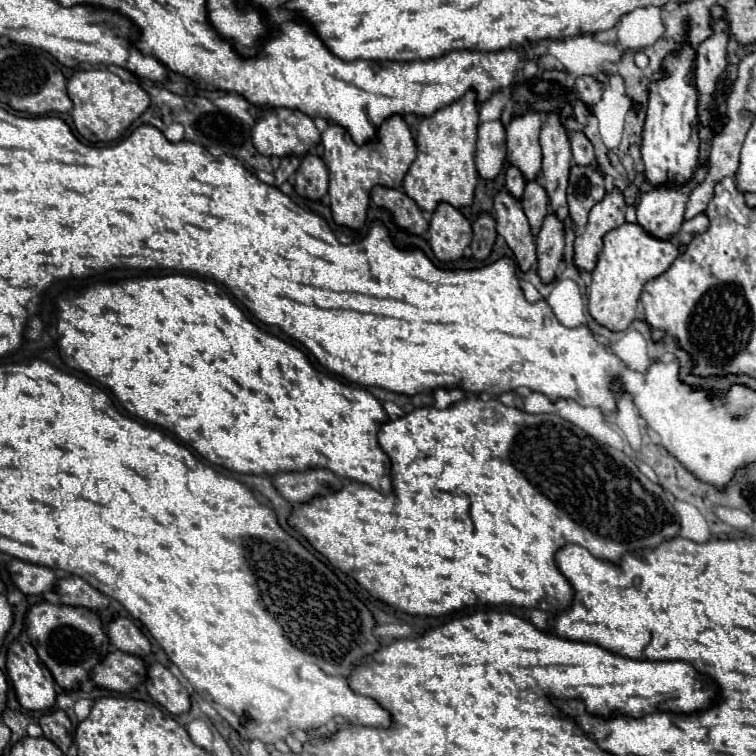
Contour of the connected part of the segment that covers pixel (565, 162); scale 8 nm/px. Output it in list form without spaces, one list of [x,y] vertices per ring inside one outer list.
[[[556,113],[548,115],[544,121],[544,129],[540,133],[540,147],[542,147],[542,177],[544,177],[542,187],[550,197],[550,211],[556,213],[560,207],[566,205],[568,173],[572,165],[570,141]]]

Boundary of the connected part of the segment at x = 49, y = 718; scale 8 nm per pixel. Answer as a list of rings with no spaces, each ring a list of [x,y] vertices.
[[[52,709],[50,713],[42,715],[38,725],[44,731],[44,737],[54,741],[62,751],[68,751],[72,745],[72,723],[62,709]]]

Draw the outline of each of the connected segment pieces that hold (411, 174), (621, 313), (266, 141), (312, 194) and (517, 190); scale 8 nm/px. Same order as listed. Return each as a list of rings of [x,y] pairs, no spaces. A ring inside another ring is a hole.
[[[468,91],[456,103],[446,105],[434,115],[420,121],[416,133],[418,155],[404,177],[404,193],[416,201],[416,205],[432,213],[438,207],[438,201],[450,201],[456,209],[470,207],[474,199],[474,187],[477,185],[478,173],[474,167],[478,129],[478,107],[476,93]]]
[[[702,213],[690,221],[682,223],[682,229],[676,237],[670,241],[658,241],[644,233],[640,225],[624,223],[622,227],[606,233],[604,237],[604,249],[598,257],[596,269],[592,271],[592,289],[588,299],[588,311],[592,319],[610,329],[610,331],[626,331],[628,325],[636,319],[636,309],[640,301],[640,293],[648,281],[662,275],[678,257],[678,245],[688,245],[698,233],[704,233],[708,229],[710,221]]]
[[[272,109],[254,125],[252,143],[266,157],[304,157],[320,143],[320,131],[300,111]]]
[[[306,155],[294,179],[294,189],[300,197],[320,201],[328,191],[328,169],[318,155]]]
[[[508,167],[508,171],[506,171],[506,183],[504,183],[504,189],[510,189],[510,193],[514,193],[514,197],[522,199],[524,187],[526,187],[526,181],[524,181],[522,173],[520,173],[516,167]]]

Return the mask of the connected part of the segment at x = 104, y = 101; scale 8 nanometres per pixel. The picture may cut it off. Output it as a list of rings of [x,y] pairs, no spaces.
[[[78,69],[70,77],[66,89],[74,103],[74,127],[90,143],[110,143],[118,139],[150,105],[148,93],[136,81],[122,81],[118,75],[100,69]]]

